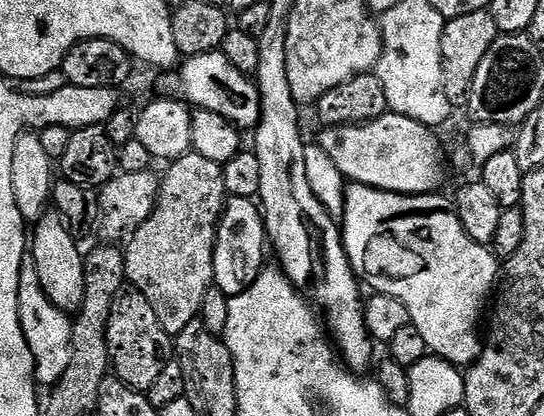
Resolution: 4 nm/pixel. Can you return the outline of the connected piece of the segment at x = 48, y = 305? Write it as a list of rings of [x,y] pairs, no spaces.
[[[30,253],[23,256],[17,289],[17,309],[21,317],[21,333],[25,333],[25,341],[29,341],[29,353],[33,353],[36,384],[40,388],[51,389],[61,381],[62,375],[69,369],[70,358],[73,357],[73,319],[68,312],[57,309],[57,305],[53,305],[49,297],[45,297],[45,289],[41,289],[41,277],[37,277],[37,265]]]

